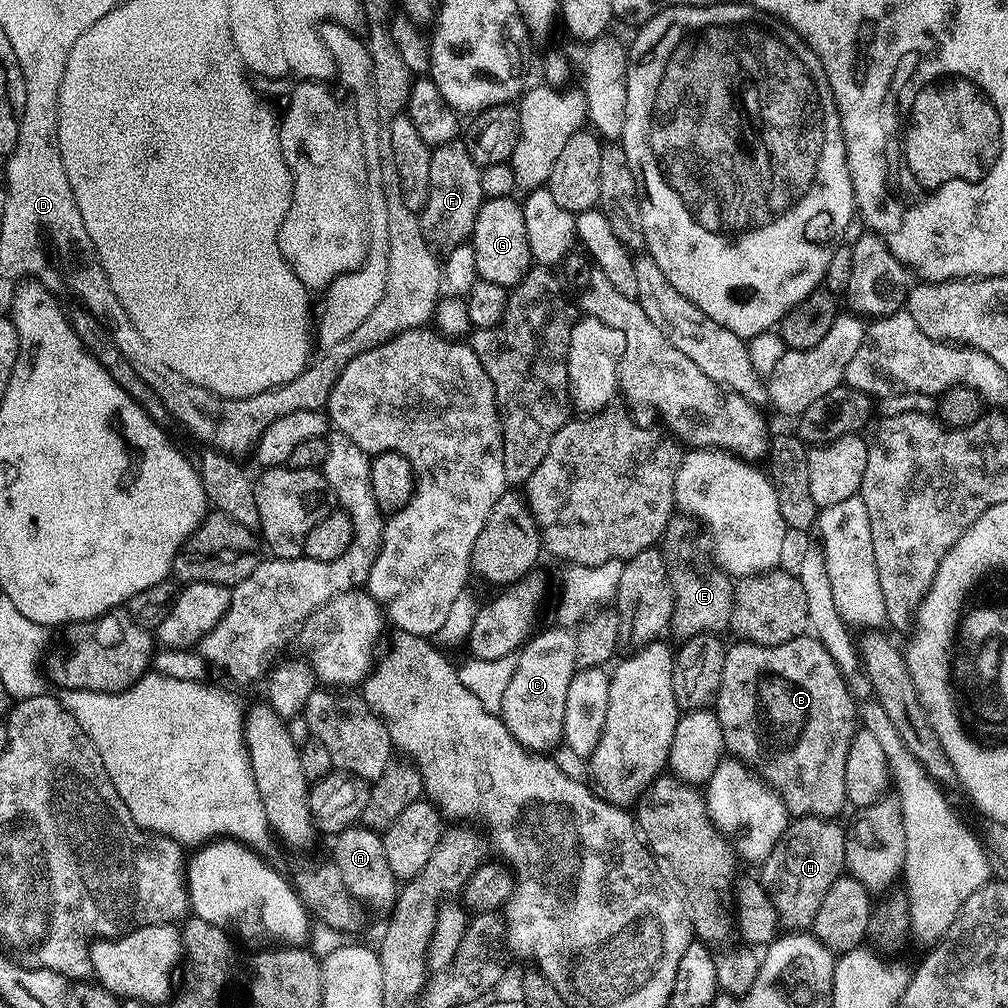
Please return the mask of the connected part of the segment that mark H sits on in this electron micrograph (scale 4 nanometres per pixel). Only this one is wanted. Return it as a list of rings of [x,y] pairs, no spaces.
[[[802,816],[793,819],[782,838],[770,850],[770,854],[759,865],[758,879],[766,894],[774,902],[781,923],[790,930],[811,929],[826,890],[845,871],[846,842],[845,825],[836,824],[835,819],[822,816]]]

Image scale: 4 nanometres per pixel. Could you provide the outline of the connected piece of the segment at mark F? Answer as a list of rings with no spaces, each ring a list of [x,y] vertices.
[[[457,138],[432,148],[430,194],[426,198],[426,206],[418,215],[422,234],[437,253],[446,254],[451,248],[471,241],[476,215],[486,199],[482,194],[480,169],[481,165],[470,158],[470,150],[463,139]]]

